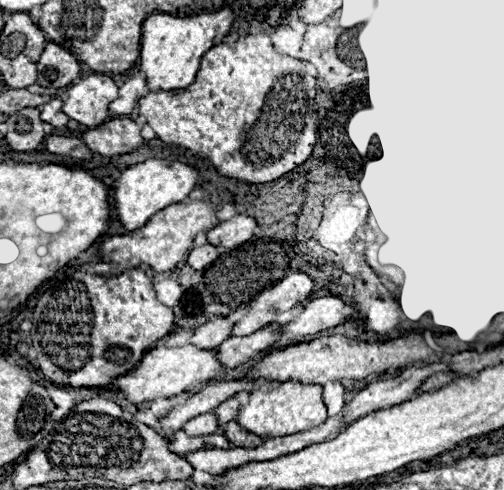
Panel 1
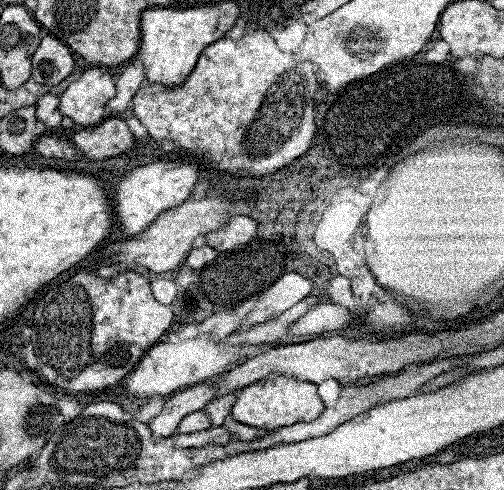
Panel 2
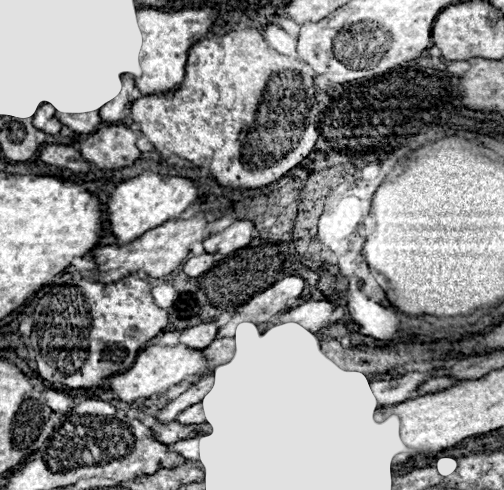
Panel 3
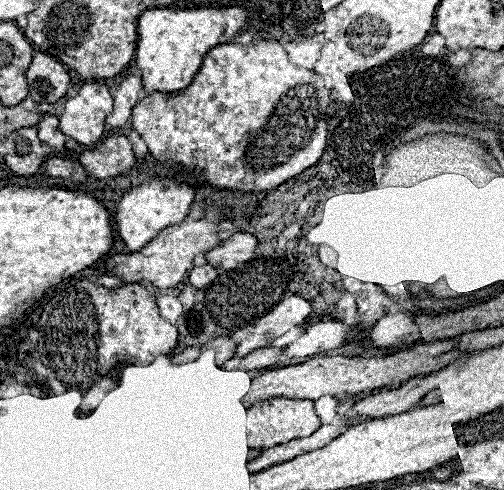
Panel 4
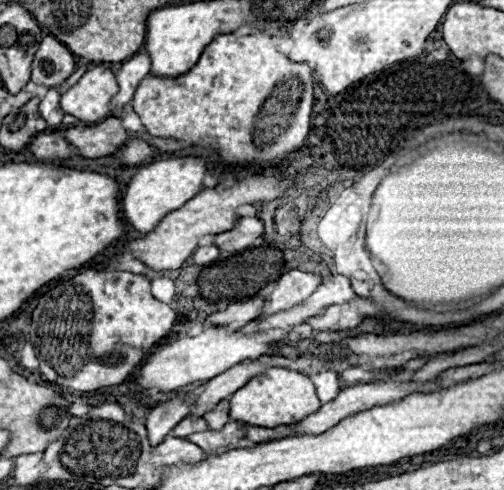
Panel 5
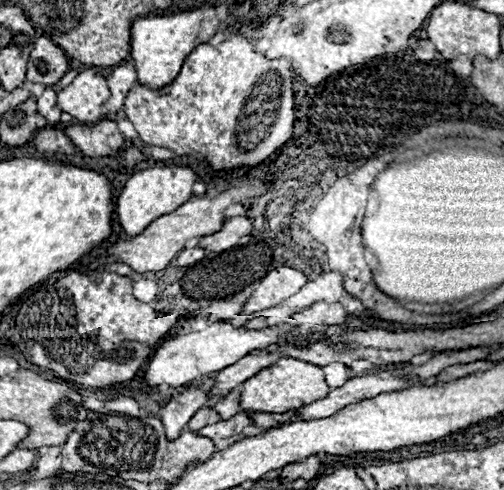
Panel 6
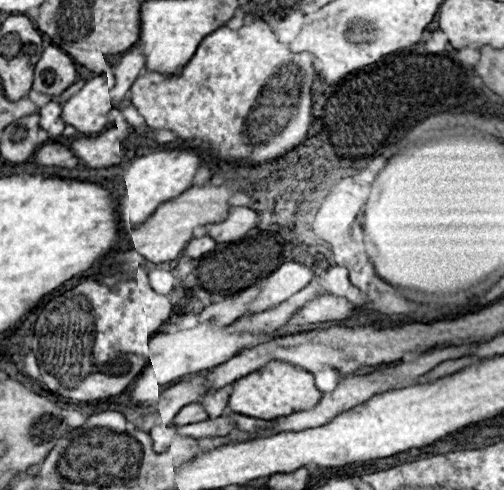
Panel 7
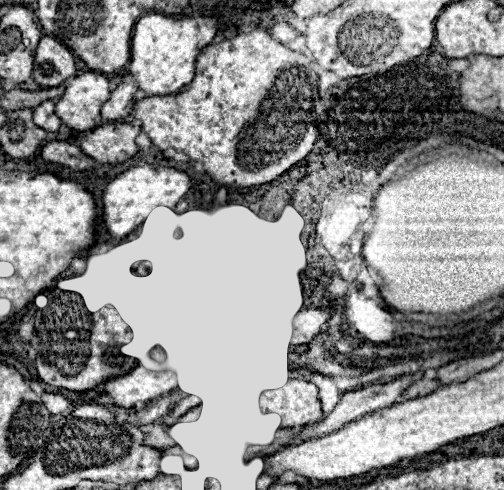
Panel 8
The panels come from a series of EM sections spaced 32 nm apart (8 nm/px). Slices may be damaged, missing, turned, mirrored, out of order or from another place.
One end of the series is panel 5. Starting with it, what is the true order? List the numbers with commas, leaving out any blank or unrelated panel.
5, 6, 7, 2, 4, 1, 3, 8

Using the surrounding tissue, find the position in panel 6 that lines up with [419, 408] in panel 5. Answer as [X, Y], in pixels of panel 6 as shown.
[421, 400]

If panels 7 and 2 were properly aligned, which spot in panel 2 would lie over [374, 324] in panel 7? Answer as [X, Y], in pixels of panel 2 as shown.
[376, 333]

